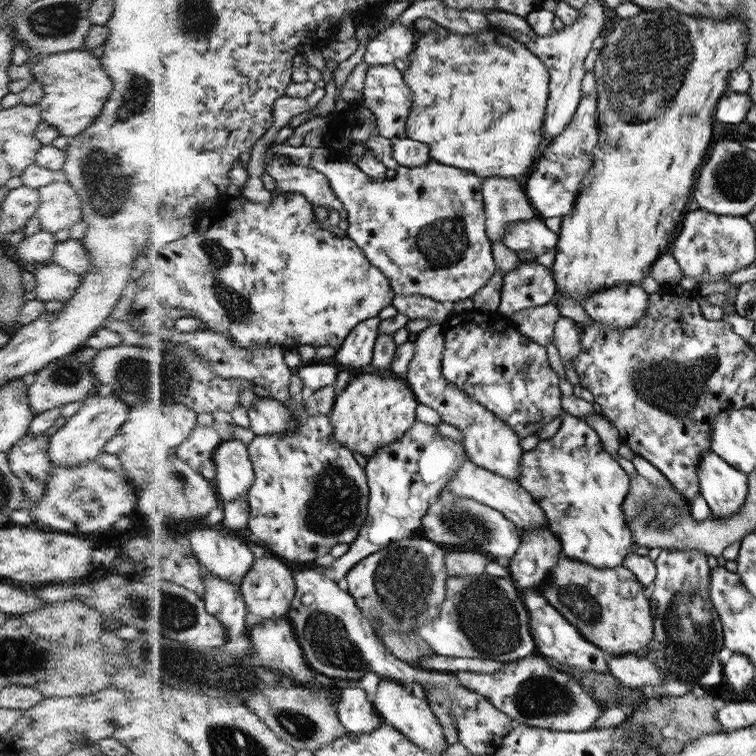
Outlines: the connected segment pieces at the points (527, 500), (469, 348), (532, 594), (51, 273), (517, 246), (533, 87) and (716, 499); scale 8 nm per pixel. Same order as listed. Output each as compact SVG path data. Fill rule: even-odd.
M466 458L462 461L462 468L454 473L454 477L446 483L445 489L458 496L458 498L470 498L476 500L488 507L494 507L497 511L501 511L503 515L510 518L514 522L518 530L532 529L532 527L546 527L547 519L545 511L537 500L525 489L517 480L503 477L494 473L494 471L486 470L479 467L476 463Z
M471 310L468 313L451 313L443 325L445 350L442 352L443 376L450 383L470 394L486 409L490 409L498 418L508 423L522 438L535 435L540 427L551 423L556 416L562 414L560 406L560 388L558 374L552 370L548 362L546 348L523 336L514 325L514 321L506 314Z
M523 590L523 597L526 606L529 607L530 626L541 656L556 661L560 667L570 666L582 672L609 672L608 654L590 642L557 607L550 605L541 590Z
M52 262L40 264L32 273L36 278L36 286L33 290L37 294L37 299L44 303L52 300L66 303L72 299L82 281L82 275L70 272Z
M531 218L510 223L503 243L515 252L530 250L538 256L555 248L557 242L558 233L548 229L542 218Z
M436 23L434 29L430 32L420 34L417 48L410 53L410 65L403 72L403 78L410 87L413 94L410 114L406 120L406 136L411 139L423 142L430 146L430 158L446 166L453 166L464 170L470 170L472 173L480 175L483 179L488 177L502 176L514 177L520 180L525 179L536 164L539 157L538 149L544 140L545 131L545 114L548 108L548 80L552 80L548 76L545 63L538 57L538 54L530 50L525 43L518 42L507 31L500 30L494 26L488 26L480 33L458 34L446 29L446 27Z
M712 450L702 456L698 478L700 492L714 519L724 519L738 513L748 500L748 474L730 465Z

